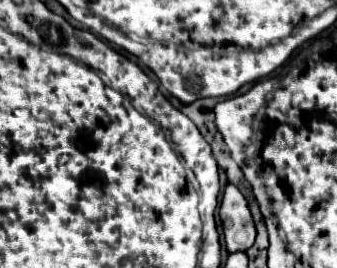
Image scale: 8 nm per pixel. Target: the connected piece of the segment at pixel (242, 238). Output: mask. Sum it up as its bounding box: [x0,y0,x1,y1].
[219,182,255,252]

